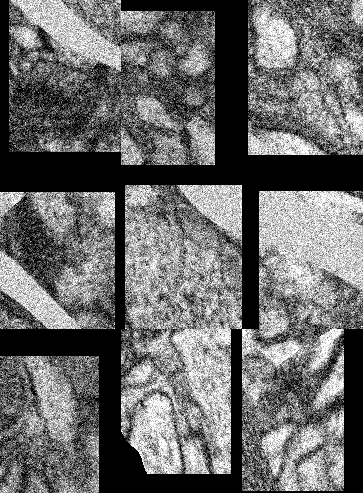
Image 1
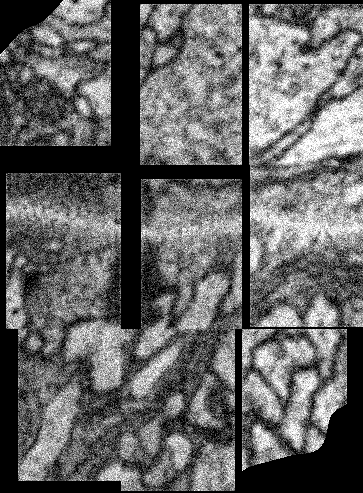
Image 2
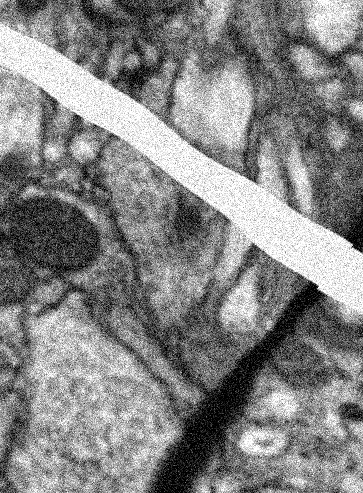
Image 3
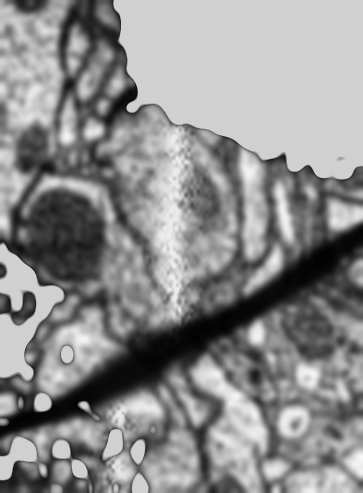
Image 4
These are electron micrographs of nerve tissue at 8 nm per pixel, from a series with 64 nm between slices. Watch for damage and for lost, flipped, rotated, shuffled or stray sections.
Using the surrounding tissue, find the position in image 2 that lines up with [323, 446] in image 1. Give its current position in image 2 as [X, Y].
[277, 391]

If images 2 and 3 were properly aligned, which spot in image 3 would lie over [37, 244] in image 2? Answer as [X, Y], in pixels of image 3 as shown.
[76, 206]

